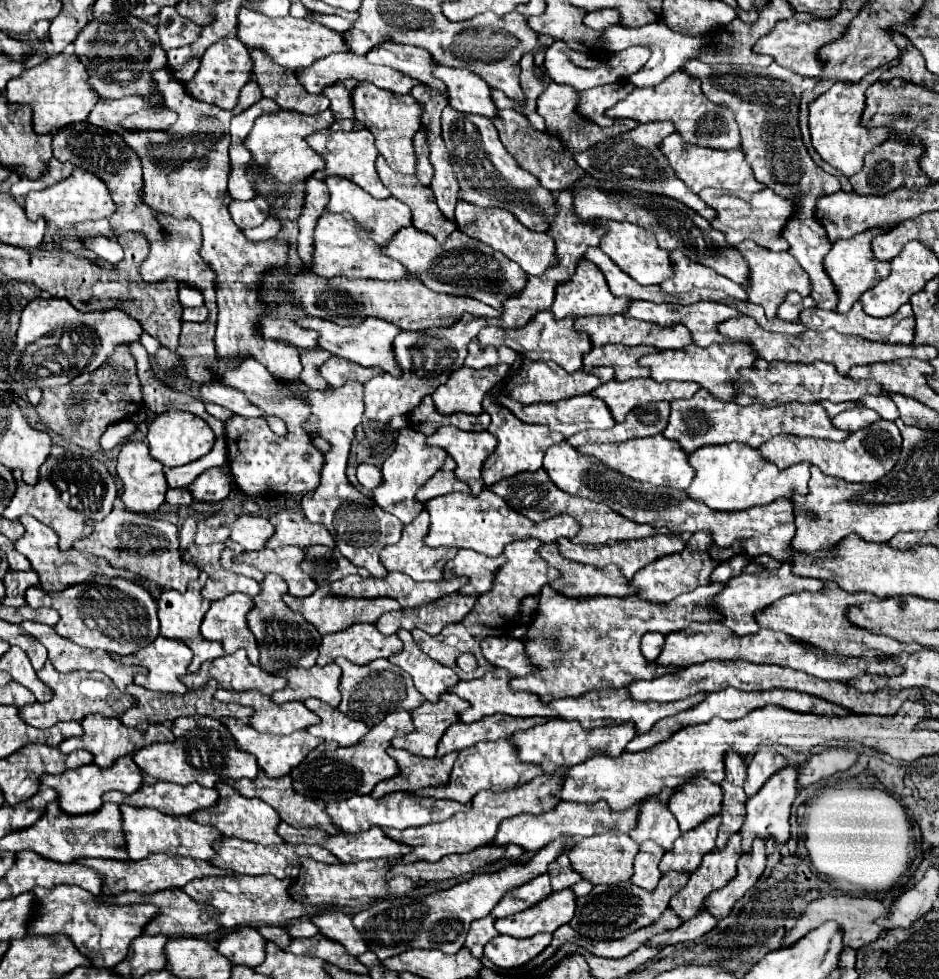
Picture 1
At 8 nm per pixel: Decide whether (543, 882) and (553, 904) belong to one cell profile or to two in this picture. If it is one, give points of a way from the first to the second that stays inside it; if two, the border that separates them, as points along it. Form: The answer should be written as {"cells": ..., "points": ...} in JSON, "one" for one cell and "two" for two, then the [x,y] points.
{"cells":"two","points":[[497,918],[521,913],[537,905],[542,899],[545,899],[553,892]]}

